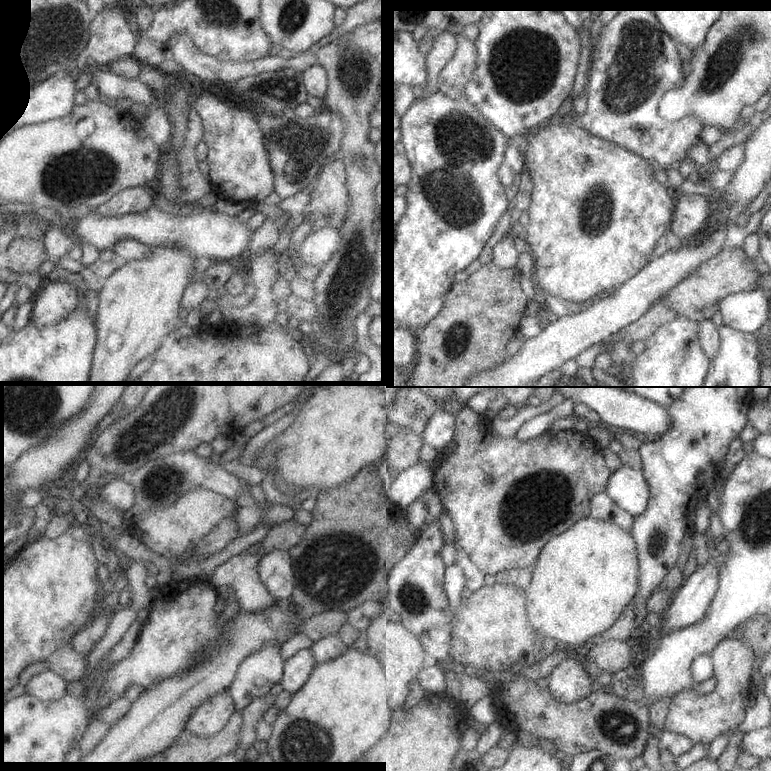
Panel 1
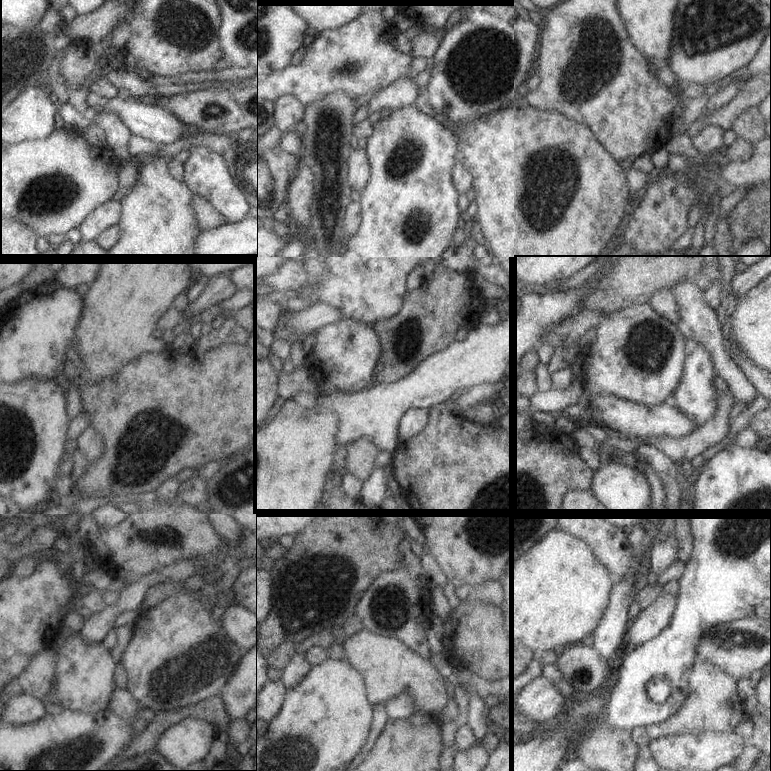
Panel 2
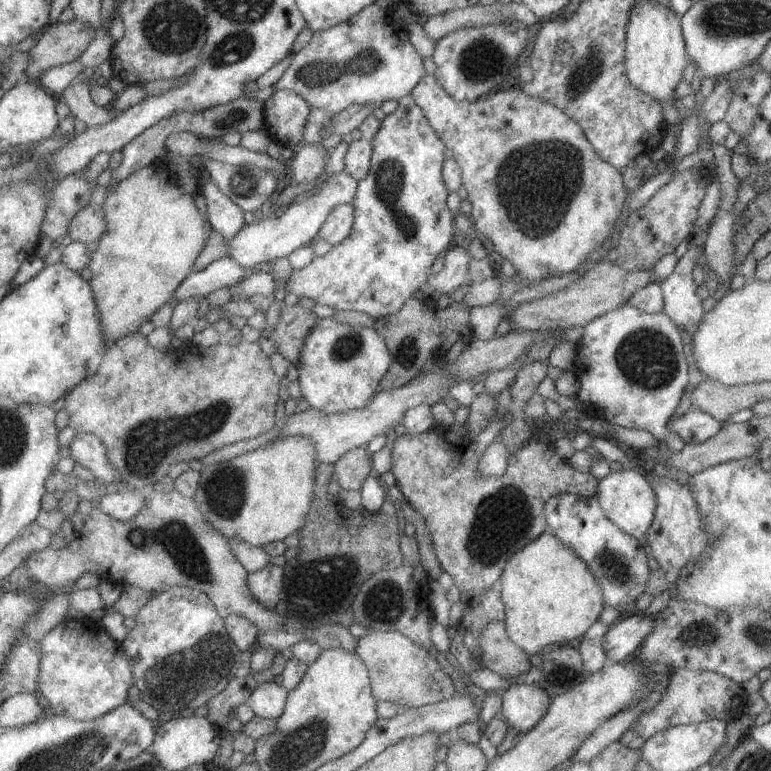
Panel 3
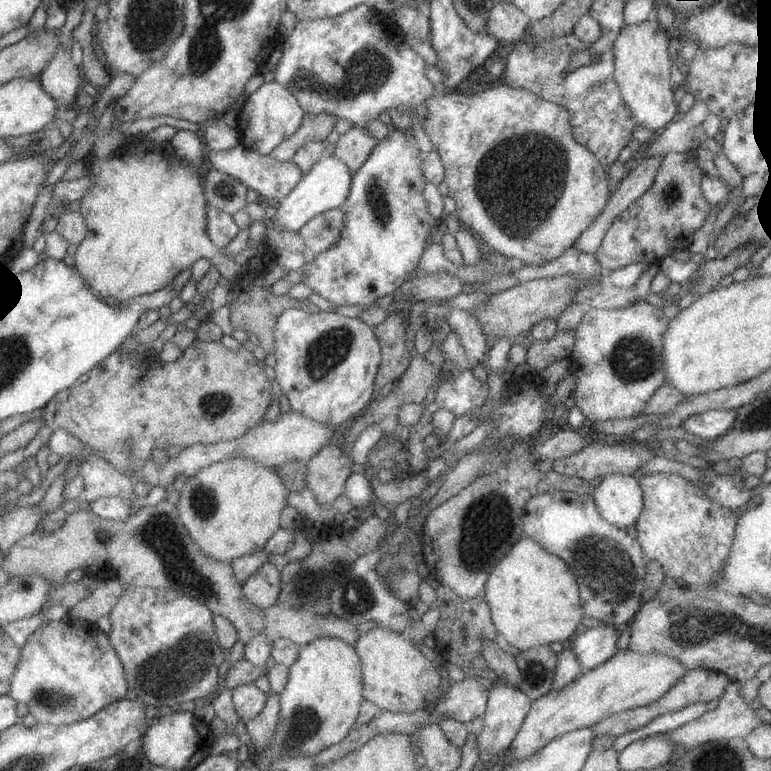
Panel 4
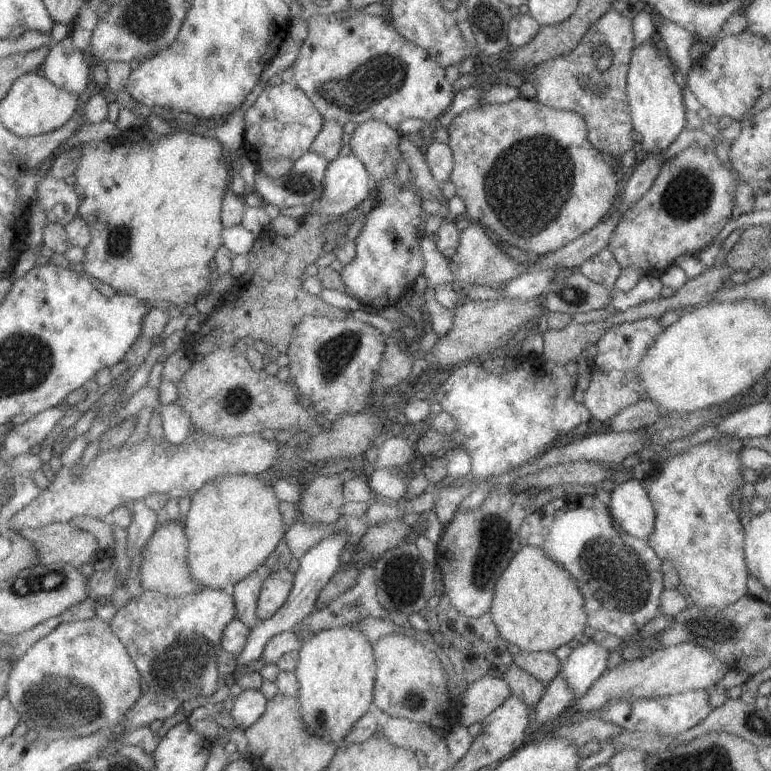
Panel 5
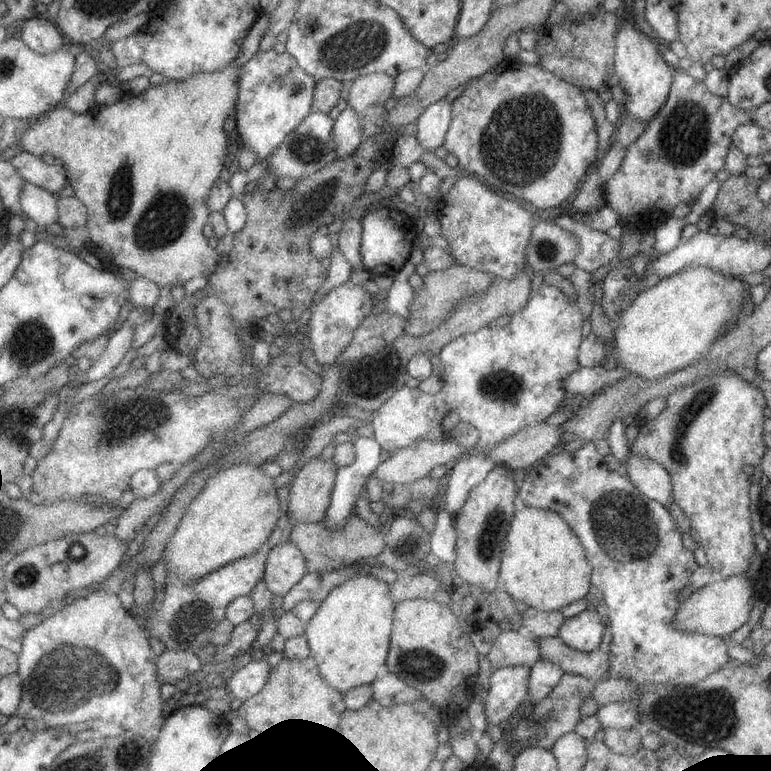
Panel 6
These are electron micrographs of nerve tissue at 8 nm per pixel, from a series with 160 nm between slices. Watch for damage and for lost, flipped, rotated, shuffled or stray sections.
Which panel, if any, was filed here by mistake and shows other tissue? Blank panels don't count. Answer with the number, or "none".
none

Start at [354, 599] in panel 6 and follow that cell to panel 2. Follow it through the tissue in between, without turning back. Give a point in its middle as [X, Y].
[324, 721]

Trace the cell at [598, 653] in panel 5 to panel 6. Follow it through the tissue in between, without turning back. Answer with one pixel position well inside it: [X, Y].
[583, 632]

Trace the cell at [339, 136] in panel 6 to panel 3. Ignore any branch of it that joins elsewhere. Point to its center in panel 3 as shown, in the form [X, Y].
[270, 238]

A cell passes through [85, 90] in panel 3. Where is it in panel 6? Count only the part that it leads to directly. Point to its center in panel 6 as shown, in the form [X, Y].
[40, 35]

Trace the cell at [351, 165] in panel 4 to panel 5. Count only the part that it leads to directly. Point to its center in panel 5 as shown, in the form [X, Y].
[379, 147]

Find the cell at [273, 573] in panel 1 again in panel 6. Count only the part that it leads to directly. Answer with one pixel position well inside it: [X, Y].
[284, 567]

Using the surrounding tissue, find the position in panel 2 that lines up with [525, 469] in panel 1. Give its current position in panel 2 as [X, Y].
[500, 465]

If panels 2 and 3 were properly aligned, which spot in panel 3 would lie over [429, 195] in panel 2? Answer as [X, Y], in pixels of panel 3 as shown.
[428, 189]

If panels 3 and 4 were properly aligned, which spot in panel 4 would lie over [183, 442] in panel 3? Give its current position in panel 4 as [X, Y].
[172, 440]

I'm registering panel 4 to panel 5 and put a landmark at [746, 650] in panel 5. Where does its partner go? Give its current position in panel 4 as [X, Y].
[736, 646]

